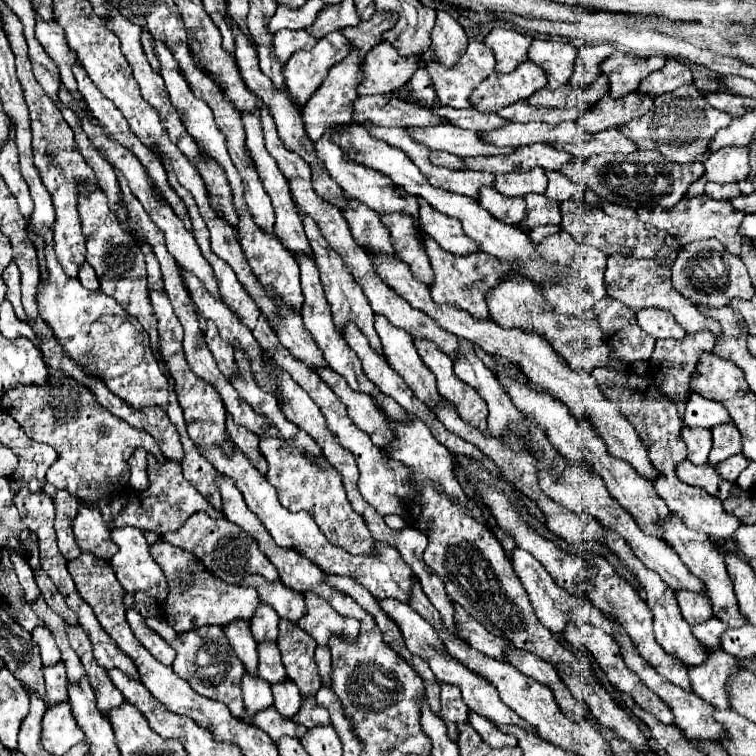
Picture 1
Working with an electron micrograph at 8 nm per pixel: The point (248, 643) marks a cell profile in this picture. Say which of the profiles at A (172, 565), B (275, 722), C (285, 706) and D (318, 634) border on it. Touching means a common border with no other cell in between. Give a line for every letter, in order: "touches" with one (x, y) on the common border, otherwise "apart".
A: touches (234, 621)
B: apart
C: apart
D: apart

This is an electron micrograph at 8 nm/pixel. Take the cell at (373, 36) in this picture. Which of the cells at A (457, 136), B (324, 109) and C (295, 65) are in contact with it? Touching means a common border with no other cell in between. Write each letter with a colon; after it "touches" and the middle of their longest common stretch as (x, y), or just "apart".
A: apart
B: touches (357, 56)
C: touches (348, 40)

